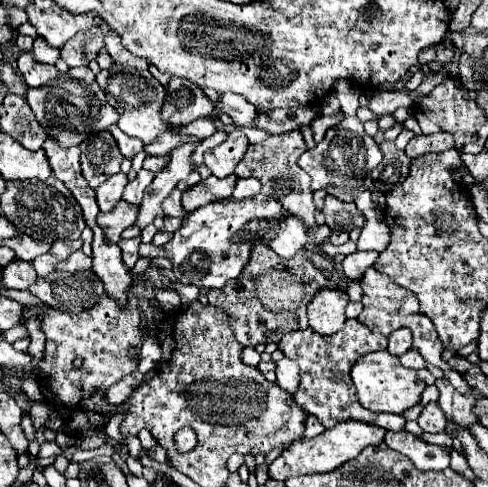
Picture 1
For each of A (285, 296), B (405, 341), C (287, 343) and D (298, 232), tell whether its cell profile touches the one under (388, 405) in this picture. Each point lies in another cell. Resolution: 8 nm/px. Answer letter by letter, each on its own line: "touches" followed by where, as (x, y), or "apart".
A: apart
B: touches (392, 354)
C: touches (355, 391)
D: apart

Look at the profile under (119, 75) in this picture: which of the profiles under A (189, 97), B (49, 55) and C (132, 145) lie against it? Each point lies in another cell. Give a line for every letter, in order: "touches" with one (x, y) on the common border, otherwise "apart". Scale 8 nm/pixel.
A: touches (160, 110)
B: apart
C: touches (128, 134)

